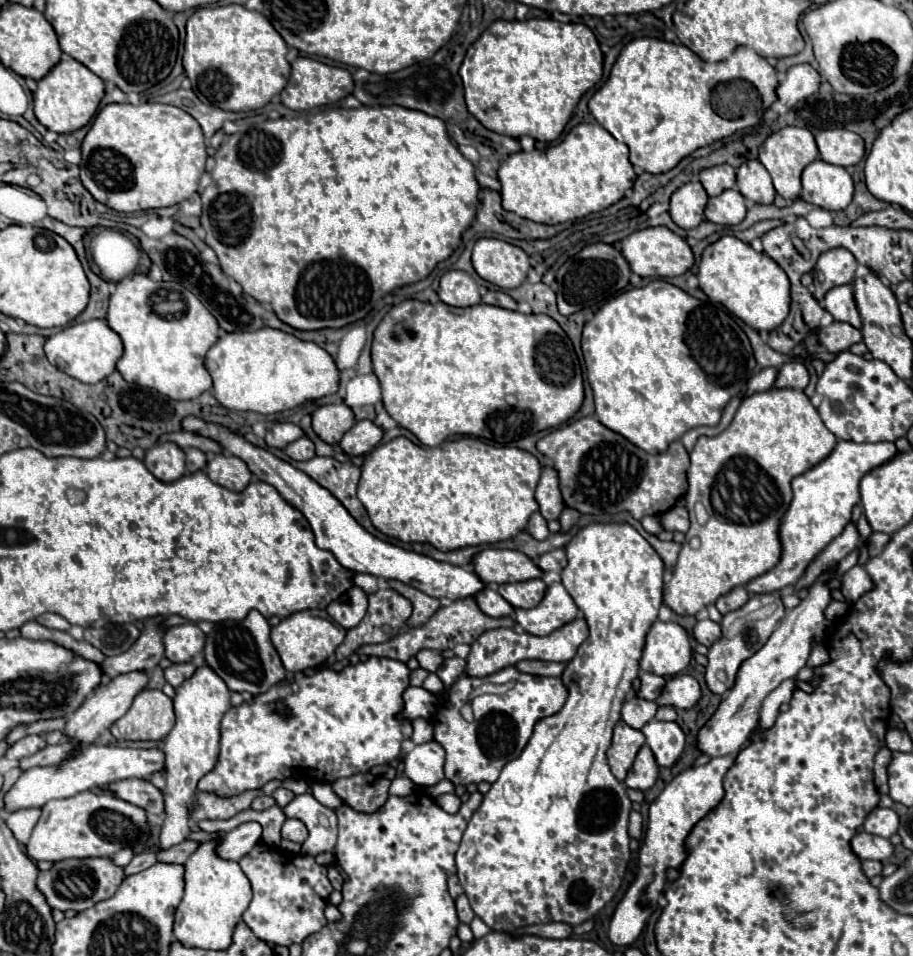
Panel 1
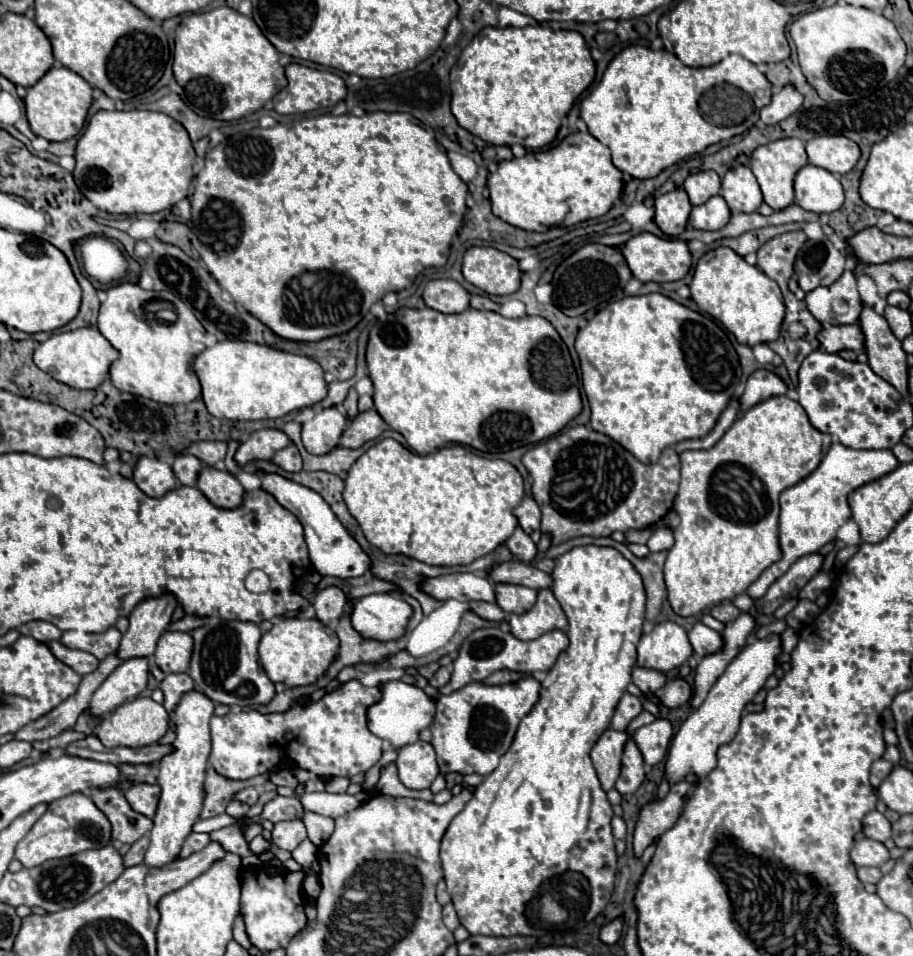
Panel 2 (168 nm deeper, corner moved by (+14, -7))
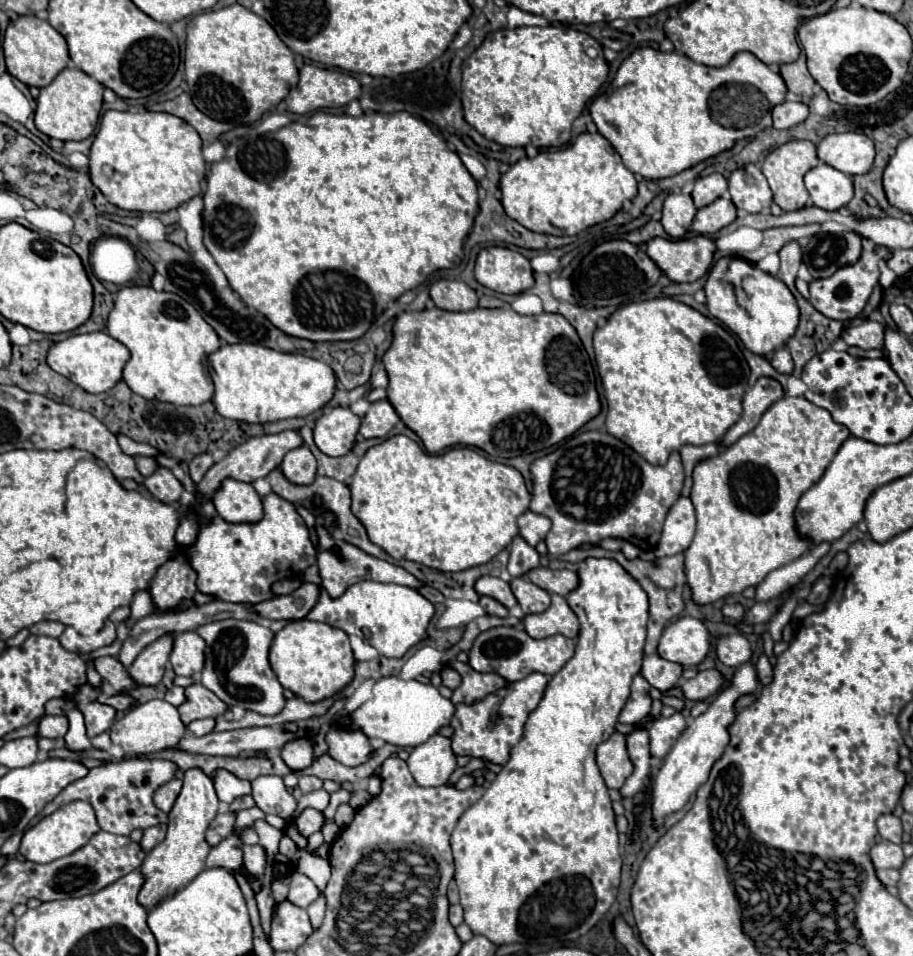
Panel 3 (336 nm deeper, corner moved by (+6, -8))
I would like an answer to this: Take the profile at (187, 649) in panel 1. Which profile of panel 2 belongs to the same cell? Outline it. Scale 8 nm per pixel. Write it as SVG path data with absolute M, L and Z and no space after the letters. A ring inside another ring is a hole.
M167 630L161 634L161 640L157 642L155 662L165 674L185 672L189 668L191 650L193 650L193 638L189 632Z

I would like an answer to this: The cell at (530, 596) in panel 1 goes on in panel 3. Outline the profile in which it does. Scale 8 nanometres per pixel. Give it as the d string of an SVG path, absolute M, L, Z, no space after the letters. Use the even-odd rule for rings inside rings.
M527 577L511 579L511 589L525 613L543 613L549 607L549 593L531 583Z

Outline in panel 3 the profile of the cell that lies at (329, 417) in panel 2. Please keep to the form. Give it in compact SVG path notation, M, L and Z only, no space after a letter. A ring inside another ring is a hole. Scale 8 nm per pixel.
M335 407L317 419L313 429L315 443L325 455L347 455L355 445L359 425L361 417L351 413L349 407Z

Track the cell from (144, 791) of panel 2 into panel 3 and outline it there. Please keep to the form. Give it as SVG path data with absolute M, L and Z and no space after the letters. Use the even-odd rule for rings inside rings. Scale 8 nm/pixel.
M171 779L171 781L165 783L163 787L159 787L159 789L155 791L155 795L153 795L155 805L157 805L161 811L169 813L169 809L173 807L173 801L177 799L177 793L181 793L181 785L183 785L181 779Z

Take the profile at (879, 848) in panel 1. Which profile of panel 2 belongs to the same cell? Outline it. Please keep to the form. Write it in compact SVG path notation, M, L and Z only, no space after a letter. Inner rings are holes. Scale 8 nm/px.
M863 838L863 840L857 840L855 846L851 848L851 862L855 866L881 866L887 860L889 860L889 852L877 840Z

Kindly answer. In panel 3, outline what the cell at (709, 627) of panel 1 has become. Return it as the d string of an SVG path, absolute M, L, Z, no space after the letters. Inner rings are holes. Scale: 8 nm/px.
M739 633L719 639L719 643L717 643L717 659L723 665L729 665L729 667L739 667L739 665L747 663L751 659L749 641Z

